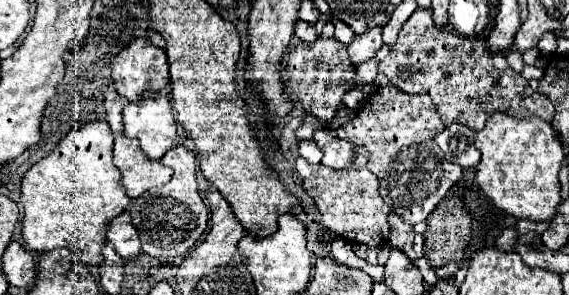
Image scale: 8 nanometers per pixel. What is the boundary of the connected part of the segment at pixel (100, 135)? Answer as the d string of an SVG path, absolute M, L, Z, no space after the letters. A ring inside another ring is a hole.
M99 118L71 130L67 136L63 136L57 142L57 146L45 158L33 164L21 180L21 202L23 202L21 228L23 228L25 248L39 252L53 248L67 248L73 254L77 254L83 264L99 266L103 262L101 244L105 242L107 224L111 218L123 212L131 202L131 198L125 194L125 188L121 184L121 172L113 164L113 134L107 120Z

